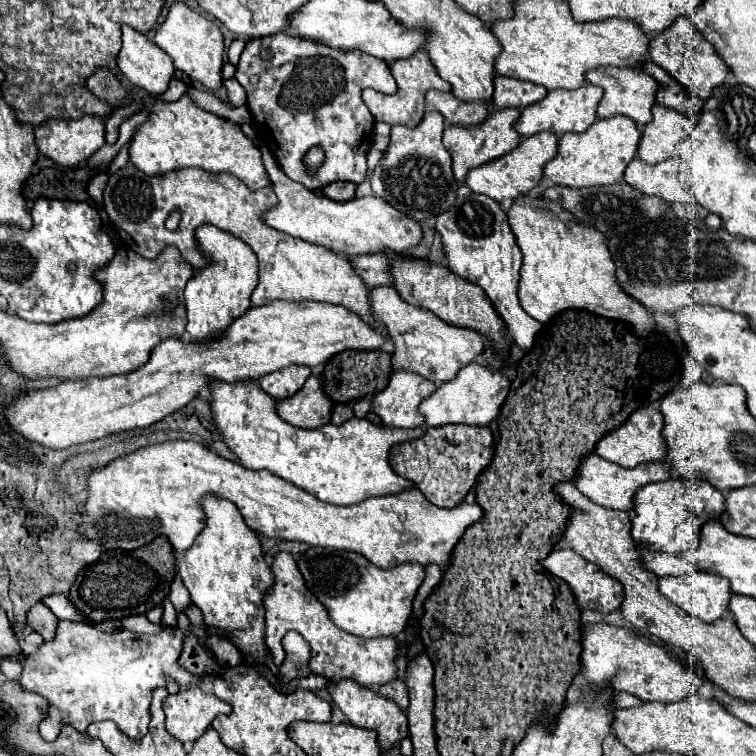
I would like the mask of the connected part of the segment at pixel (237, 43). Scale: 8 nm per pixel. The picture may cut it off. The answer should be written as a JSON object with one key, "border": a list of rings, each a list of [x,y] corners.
{"border":[[[233,40],[229,50],[227,50],[227,56],[229,56],[229,62],[235,66],[239,62],[239,56],[243,52],[243,46],[245,46],[245,40]]]}

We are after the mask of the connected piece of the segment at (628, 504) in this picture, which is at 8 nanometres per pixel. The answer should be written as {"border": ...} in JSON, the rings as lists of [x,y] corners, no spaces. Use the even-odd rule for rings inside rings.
{"border":[[[591,452],[589,456],[585,456],[581,460],[581,464],[577,466],[577,474],[571,480],[579,492],[583,492],[591,502],[603,506],[603,508],[613,508],[613,510],[631,510],[633,508],[633,496],[635,492],[649,484],[649,482],[659,482],[659,480],[669,480],[669,468],[663,462],[649,462],[649,464],[639,464],[633,470],[625,470],[619,468],[613,462],[607,462],[605,458],[597,456],[595,452]]]}

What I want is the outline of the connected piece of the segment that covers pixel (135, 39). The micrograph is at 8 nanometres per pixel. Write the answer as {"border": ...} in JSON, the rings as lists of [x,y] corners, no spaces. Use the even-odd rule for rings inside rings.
{"border":[[[123,26],[123,48],[117,56],[121,74],[141,90],[161,96],[175,72],[169,54],[131,26]]]}

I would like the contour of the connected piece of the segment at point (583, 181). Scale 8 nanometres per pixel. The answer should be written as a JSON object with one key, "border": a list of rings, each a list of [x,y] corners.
{"border":[[[613,116],[603,118],[591,124],[581,134],[563,134],[559,138],[559,150],[549,164],[545,164],[543,172],[553,184],[567,188],[585,188],[585,186],[609,186],[623,180],[623,172],[627,164],[637,154],[641,132],[631,118]]]}

